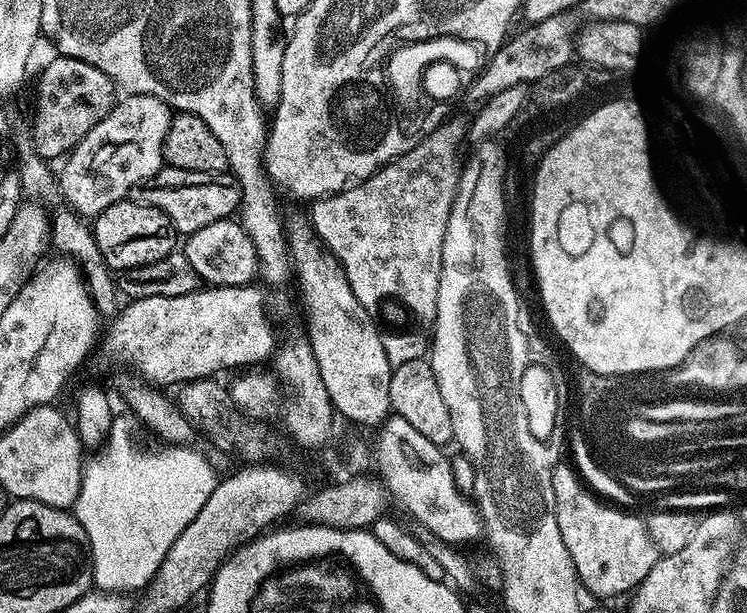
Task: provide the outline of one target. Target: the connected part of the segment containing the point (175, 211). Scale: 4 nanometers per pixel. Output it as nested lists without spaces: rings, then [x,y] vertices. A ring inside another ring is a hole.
[[[165,166],[145,184],[134,186],[127,199],[156,209],[175,226],[177,233],[187,234],[210,226],[210,222],[229,219],[240,207],[240,183],[228,172],[199,172]]]

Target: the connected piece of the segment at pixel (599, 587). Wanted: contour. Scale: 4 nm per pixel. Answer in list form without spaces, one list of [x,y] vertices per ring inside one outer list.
[[[558,462],[552,468],[552,485],[554,486],[554,506],[558,518],[558,530],[562,534],[562,542],[566,542],[566,550],[570,550],[570,558],[576,567],[577,581],[585,593],[593,592],[596,596],[620,596],[623,592],[631,593],[654,570],[658,553],[648,533],[647,523],[639,520],[639,515],[628,510],[606,506],[603,500],[597,499],[587,487],[580,485],[581,477],[574,471],[571,463]]]

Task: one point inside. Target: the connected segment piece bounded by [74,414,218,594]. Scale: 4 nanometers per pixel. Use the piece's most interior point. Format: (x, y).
(134, 502)

